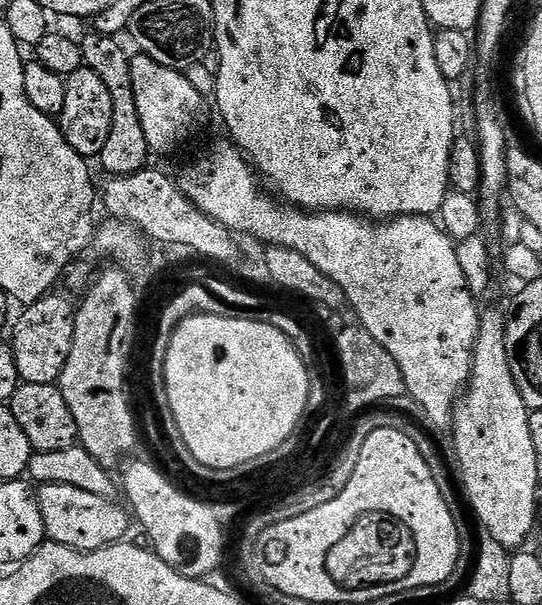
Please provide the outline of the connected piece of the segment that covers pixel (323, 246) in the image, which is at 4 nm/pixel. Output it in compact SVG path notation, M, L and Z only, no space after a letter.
M223 139L219 145L212 146L207 153L200 154L195 161L188 162L183 167L182 174L177 174L176 180L192 204L198 207L200 211L204 211L204 215L216 219L216 223L220 223L224 228L229 229L231 234L243 233L246 237L255 237L256 240L263 241L263 246L275 245L281 249L296 251L296 255L304 255L304 259L308 259L308 263L313 263L318 270L324 271L324 275L328 275L328 279L332 279L332 283L336 283L344 291L346 305L349 308L354 308L354 313L358 316L357 324L366 329L372 335L372 339L376 339L376 343L380 343L380 347L384 347L384 351L388 351L388 355L392 355L392 359L396 359L396 363L400 367L400 375L404 375L406 393L409 396L414 396L415 403L426 412L427 419L434 425L449 426L453 422L456 406L471 384L480 308L478 309L479 302L464 279L464 271L460 268L460 259L456 259L455 242L446 234L445 229L439 227L428 217L395 217L377 221L349 211L303 211L297 207L287 207L277 200L274 202L268 194L262 193L261 187L258 186L259 174L244 156L242 150L226 139Z

